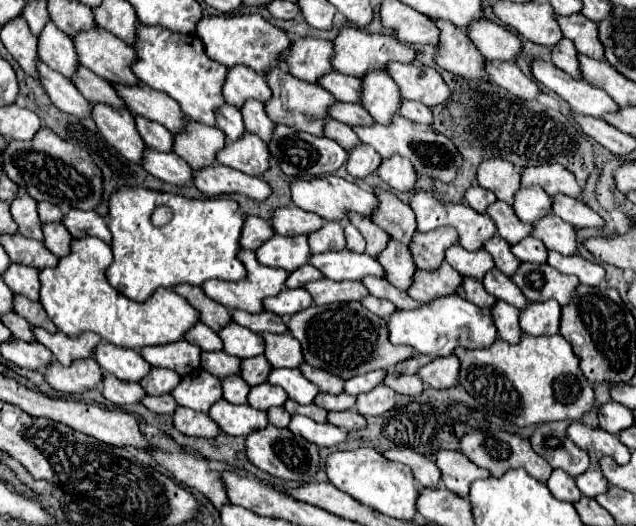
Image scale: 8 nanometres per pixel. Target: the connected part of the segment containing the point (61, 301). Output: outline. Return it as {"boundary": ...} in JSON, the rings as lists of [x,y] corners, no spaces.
{"boundary":[[[90,236],[74,240],[70,254],[60,258],[56,268],[40,270],[40,302],[50,320],[66,336],[78,338],[84,332],[94,332],[110,344],[142,350],[146,346],[182,340],[184,334],[200,320],[198,310],[192,308],[188,300],[178,296],[174,290],[154,292],[154,300],[146,300],[146,304],[134,304],[134,300],[126,300],[126,296],[116,292],[106,278],[106,270],[110,268],[110,264],[110,246]]]}

